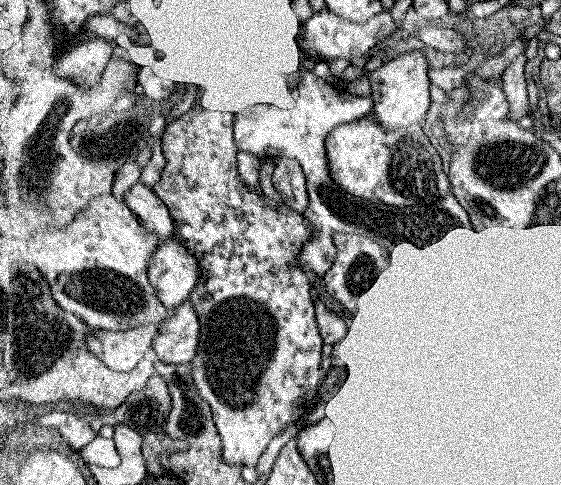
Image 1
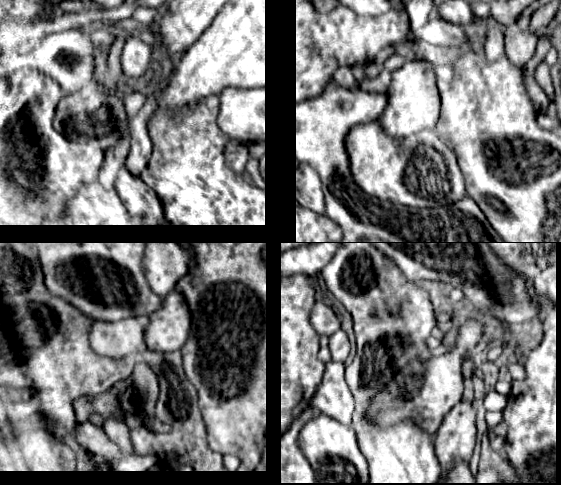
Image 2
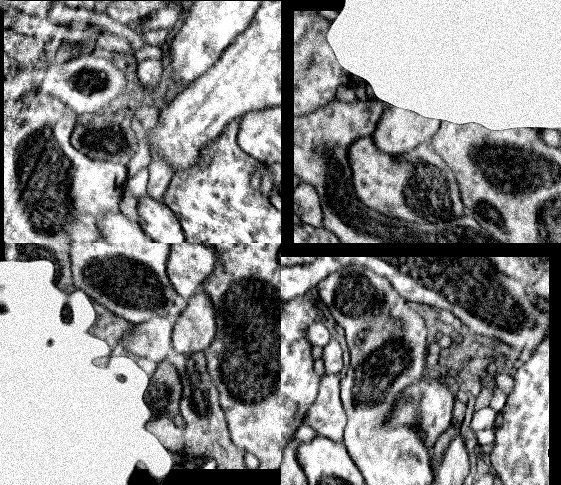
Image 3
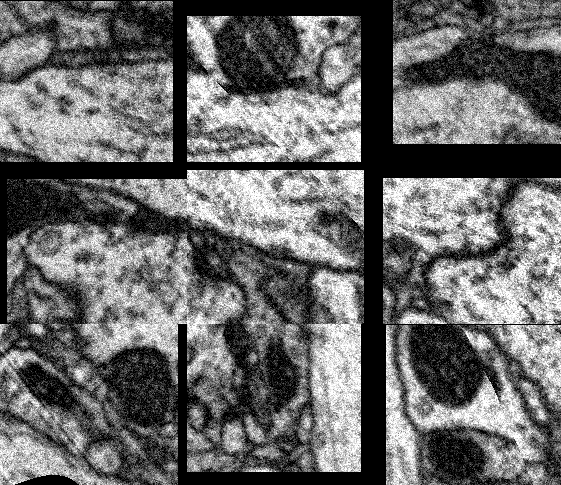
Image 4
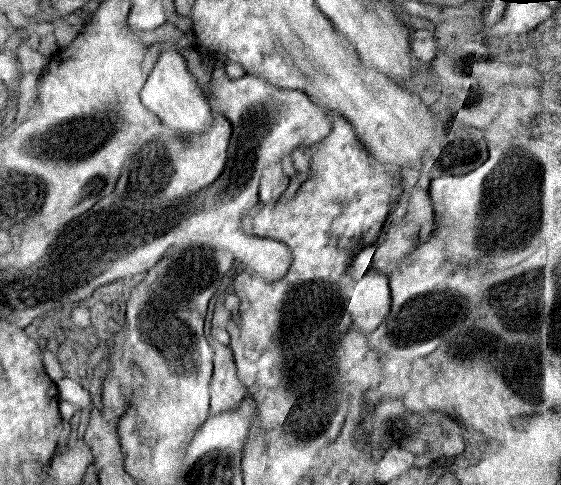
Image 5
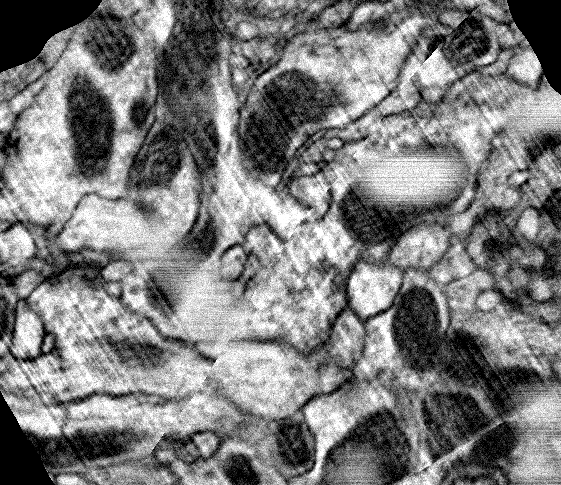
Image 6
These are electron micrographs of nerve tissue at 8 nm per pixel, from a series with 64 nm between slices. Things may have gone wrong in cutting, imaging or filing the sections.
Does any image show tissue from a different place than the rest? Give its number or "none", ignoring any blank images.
4

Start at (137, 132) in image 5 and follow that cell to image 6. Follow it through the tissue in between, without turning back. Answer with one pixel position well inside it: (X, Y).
(80, 134)

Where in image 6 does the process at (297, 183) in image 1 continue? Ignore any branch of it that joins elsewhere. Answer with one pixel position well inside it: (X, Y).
(235, 258)

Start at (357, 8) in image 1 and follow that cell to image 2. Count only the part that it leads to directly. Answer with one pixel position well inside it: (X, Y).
(366, 2)

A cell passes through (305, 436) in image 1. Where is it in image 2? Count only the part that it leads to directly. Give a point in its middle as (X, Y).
(342, 473)

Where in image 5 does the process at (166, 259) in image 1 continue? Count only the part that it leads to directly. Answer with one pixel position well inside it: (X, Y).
(366, 299)

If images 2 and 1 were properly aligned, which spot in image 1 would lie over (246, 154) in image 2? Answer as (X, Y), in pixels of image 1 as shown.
(262, 172)

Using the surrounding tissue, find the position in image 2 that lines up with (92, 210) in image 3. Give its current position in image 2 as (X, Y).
(73, 192)

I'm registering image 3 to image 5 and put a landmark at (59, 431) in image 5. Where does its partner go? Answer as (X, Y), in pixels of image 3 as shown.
(494, 460)

